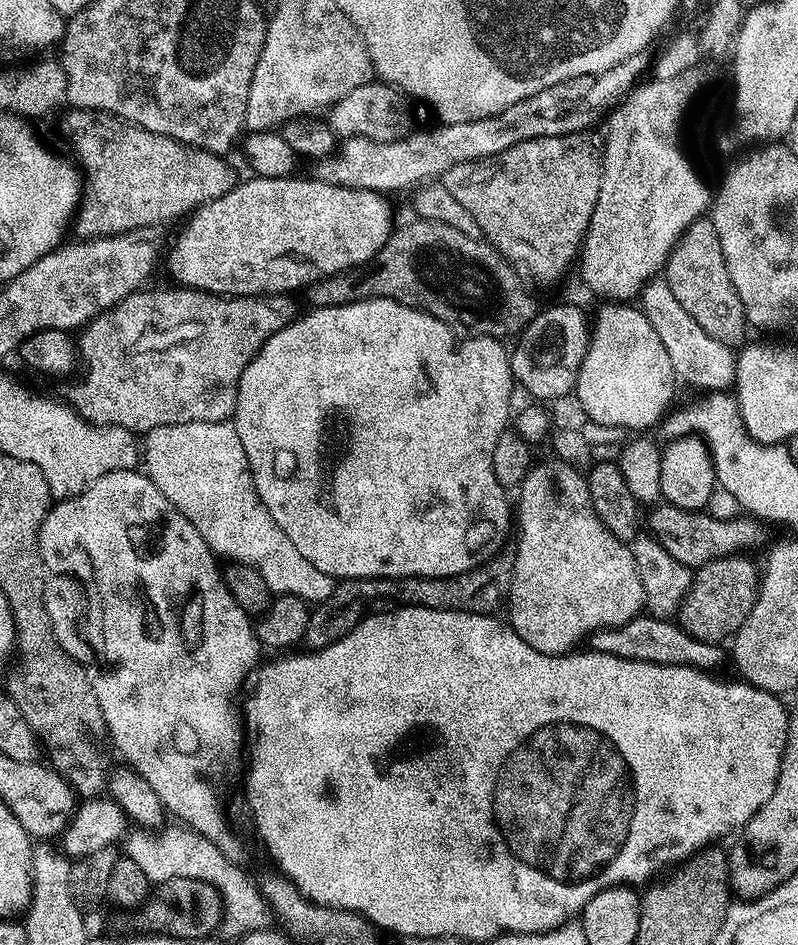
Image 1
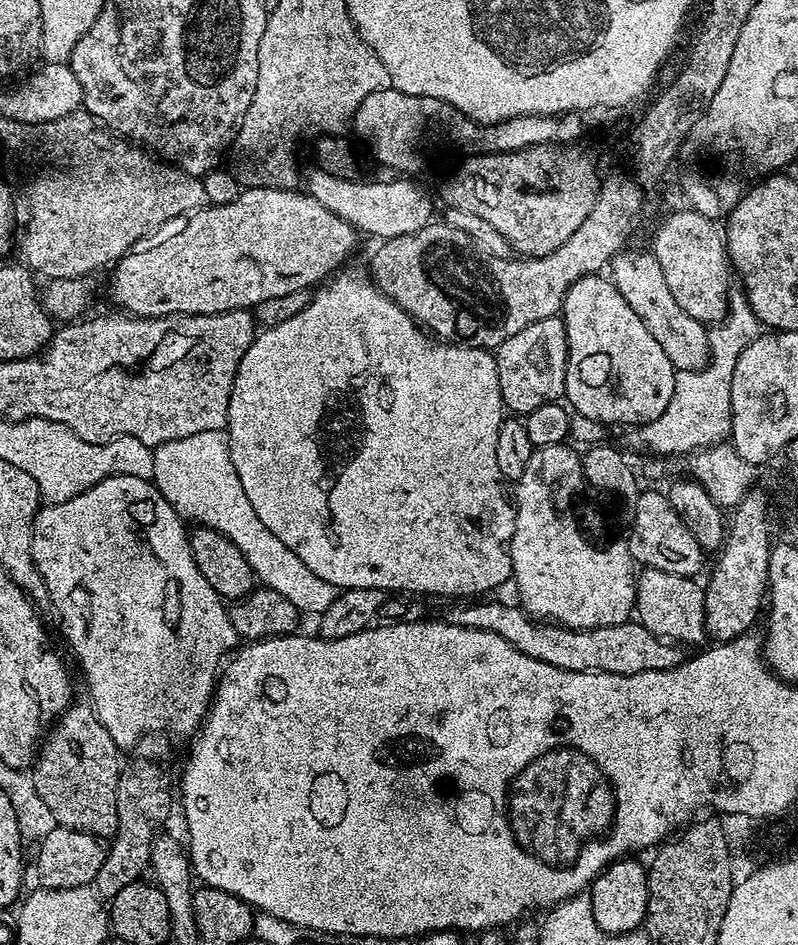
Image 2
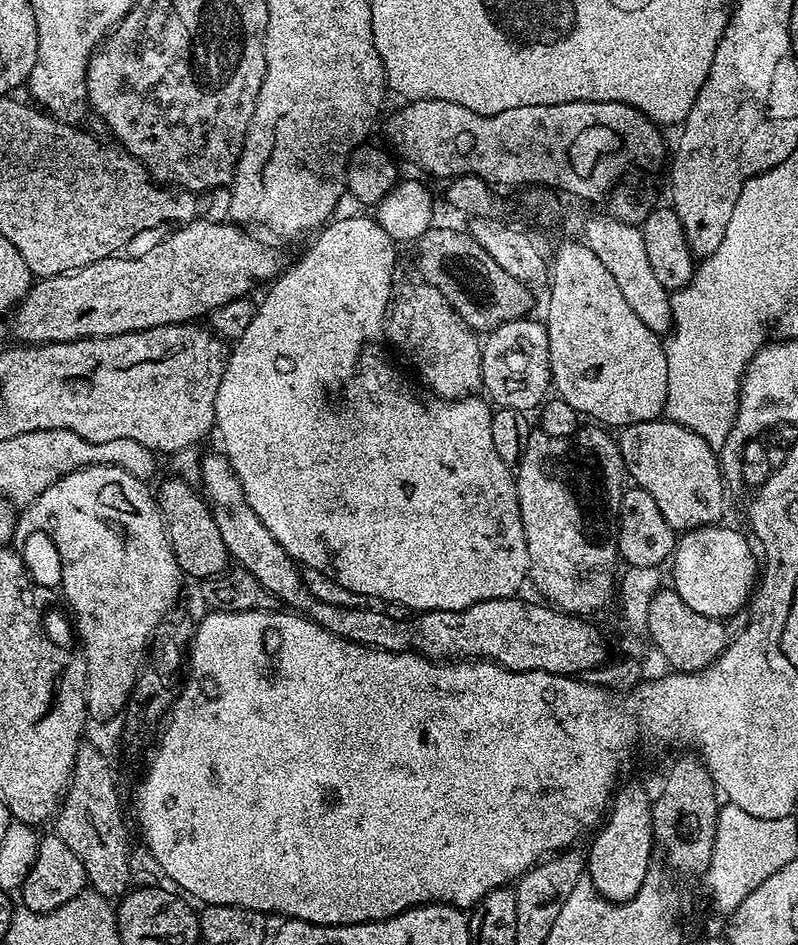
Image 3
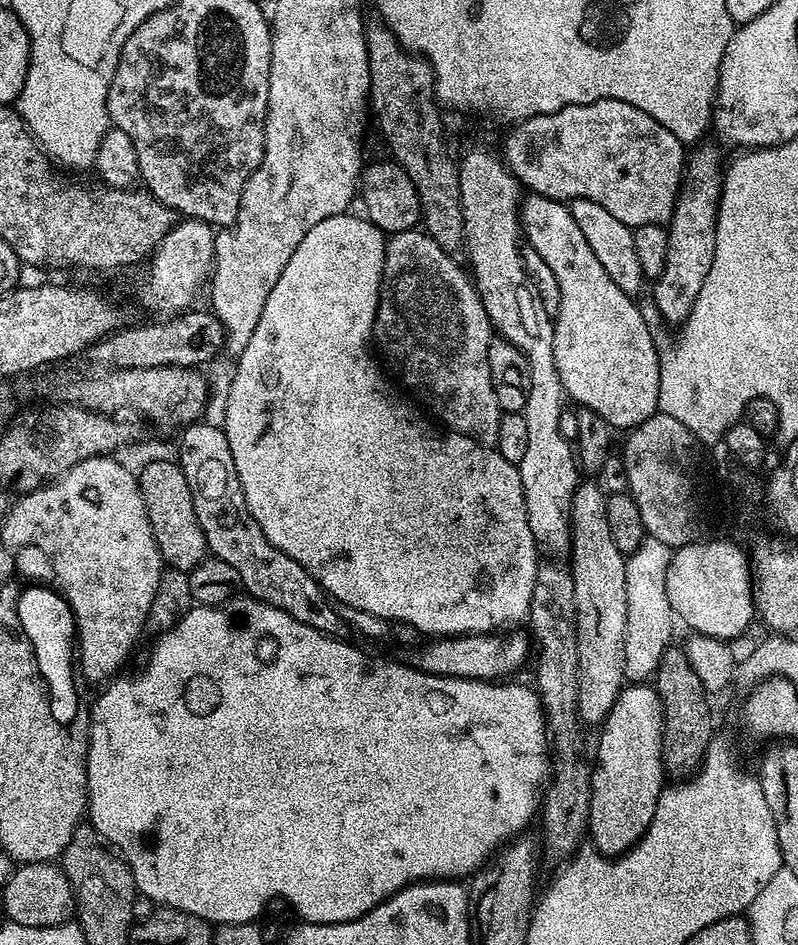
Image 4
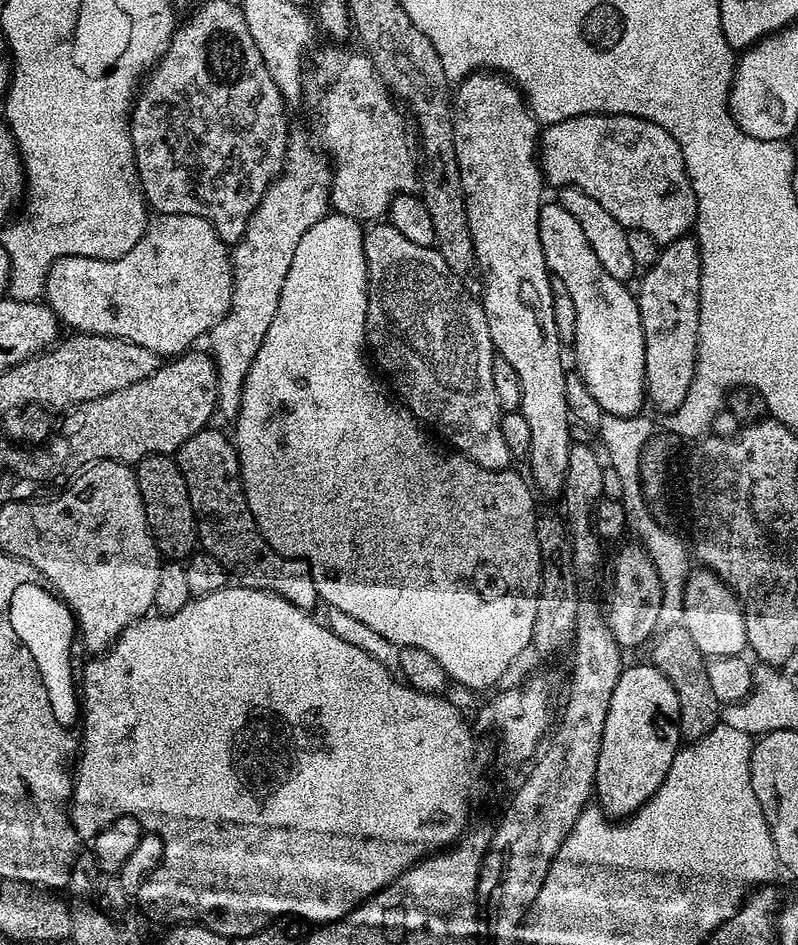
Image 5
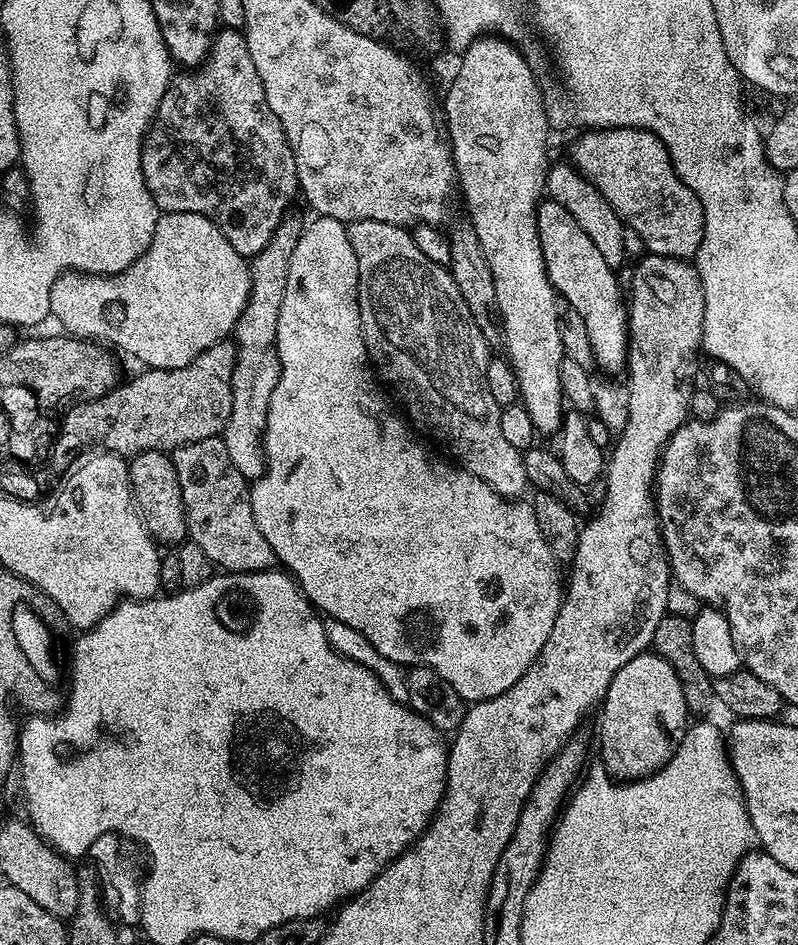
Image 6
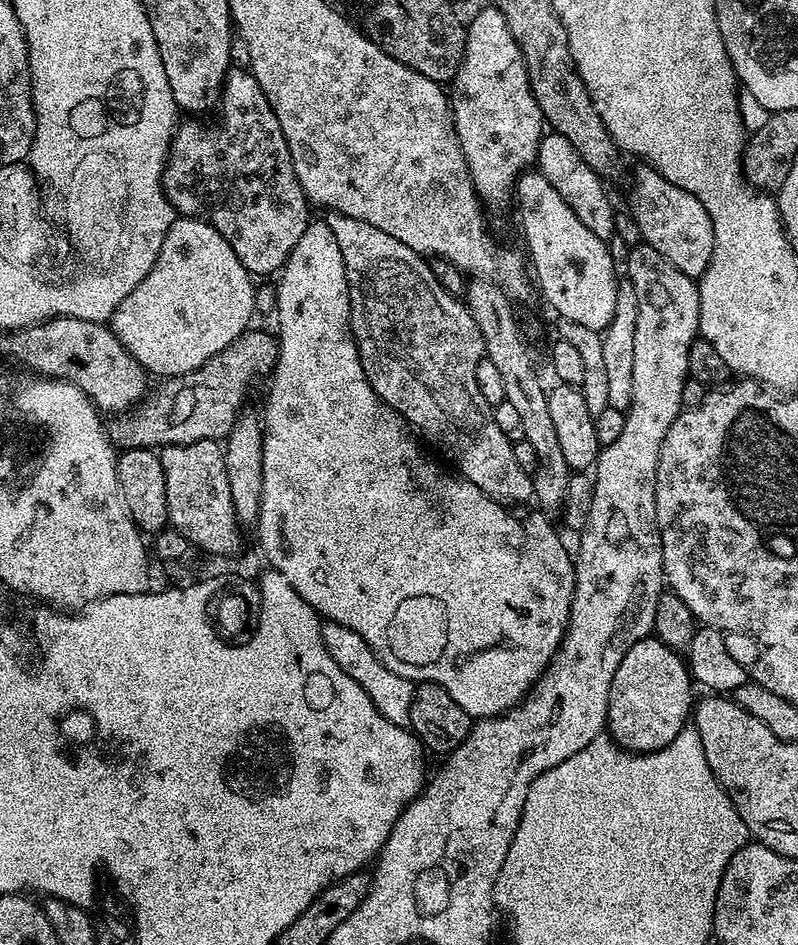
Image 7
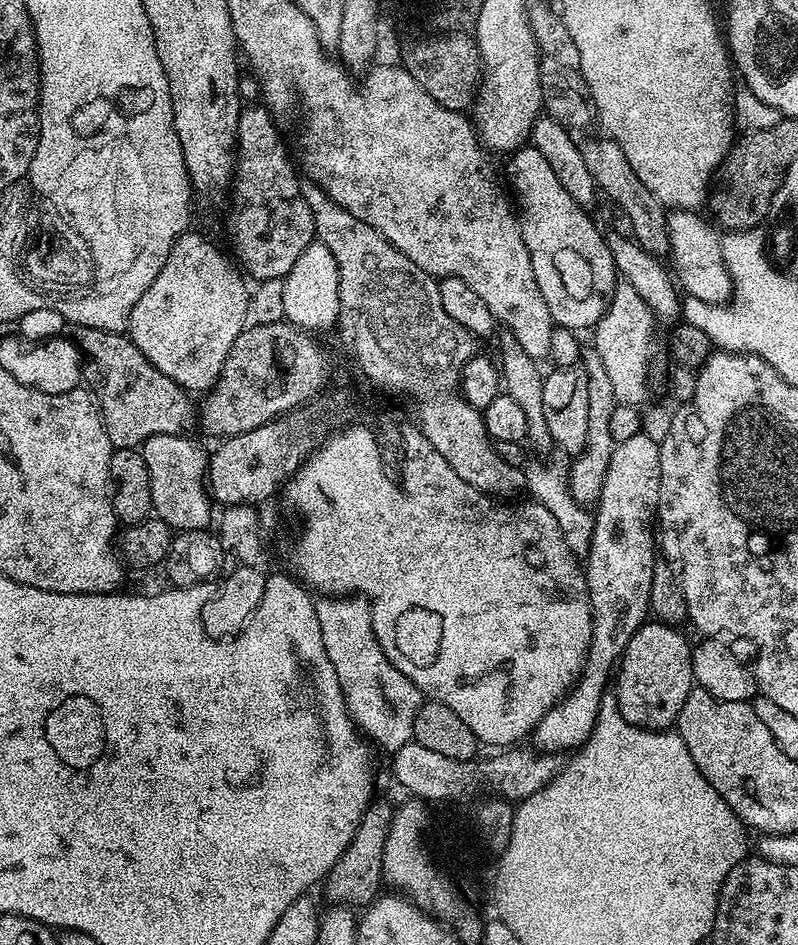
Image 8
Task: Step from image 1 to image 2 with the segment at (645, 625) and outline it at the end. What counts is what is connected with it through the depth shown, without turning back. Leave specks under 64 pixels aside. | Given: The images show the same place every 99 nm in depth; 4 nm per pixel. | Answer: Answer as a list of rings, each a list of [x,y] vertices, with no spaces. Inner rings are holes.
[[[468,602],[465,608],[452,608],[446,613],[446,619],[450,624],[460,624],[464,628],[477,628],[478,630],[486,630],[498,634],[502,638],[506,638],[506,642],[510,642],[519,652],[526,654],[530,658],[538,658],[542,662],[550,662],[550,666],[558,666],[562,670],[574,670],[575,672],[613,672],[614,674],[622,674],[623,676],[633,676],[639,672],[646,670],[662,670],[663,668],[676,668],[683,664],[686,659],[685,649],[675,642],[669,642],[663,636],[656,636],[650,630],[646,630],[646,626],[639,622],[629,622],[626,624],[615,624],[614,626],[606,626],[605,628],[566,628],[551,622],[541,622],[528,615],[523,608],[512,604],[476,604],[480,602]]]

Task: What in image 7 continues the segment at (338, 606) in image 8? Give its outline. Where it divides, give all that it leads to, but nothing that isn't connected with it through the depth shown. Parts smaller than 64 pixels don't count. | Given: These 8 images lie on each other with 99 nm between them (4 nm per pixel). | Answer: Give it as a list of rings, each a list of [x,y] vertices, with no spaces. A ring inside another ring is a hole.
[[[324,622],[321,623],[320,633],[330,658],[334,658],[334,662],[338,662],[338,666],[342,666],[342,670],[346,670],[346,674],[350,674],[350,678],[354,678],[358,686],[362,686],[362,690],[366,690],[370,702],[374,702],[378,711],[390,722],[407,725],[414,689],[413,681],[402,678],[394,674],[394,670],[387,668],[374,654],[374,650],[370,650],[364,639],[354,634],[354,630],[341,624]]]

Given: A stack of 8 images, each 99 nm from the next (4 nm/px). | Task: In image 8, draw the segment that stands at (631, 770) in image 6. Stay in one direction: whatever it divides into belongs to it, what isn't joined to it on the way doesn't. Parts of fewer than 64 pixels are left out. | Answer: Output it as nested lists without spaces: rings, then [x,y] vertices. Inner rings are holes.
[[[645,622],[625,646],[614,676],[614,691],[626,722],[653,730],[668,730],[675,725],[682,702],[686,702],[694,687],[693,645],[688,644],[680,631],[679,627],[671,624]]]

